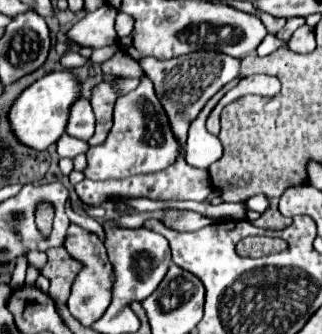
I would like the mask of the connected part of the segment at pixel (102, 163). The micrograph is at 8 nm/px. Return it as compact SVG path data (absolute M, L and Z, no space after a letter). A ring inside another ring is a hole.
M143 75L141 83L135 91L121 95L115 103L113 129L103 145L91 147L87 151L87 169L85 177L91 181L107 181L107 179L123 179L139 173L157 173L177 161L181 143L177 143L165 109L161 107L153 83Z

